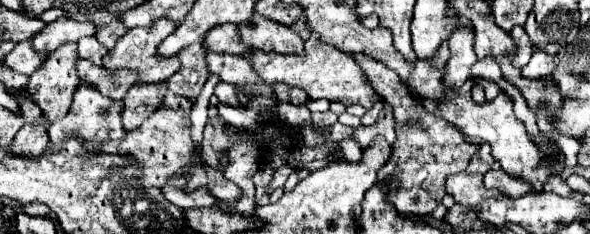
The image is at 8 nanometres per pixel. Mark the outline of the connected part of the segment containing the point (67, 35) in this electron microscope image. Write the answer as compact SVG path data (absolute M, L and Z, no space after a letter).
M58 18L34 34L32 46L36 52L52 52L66 42L78 42L82 36L94 36L92 22L76 22L72 18Z

